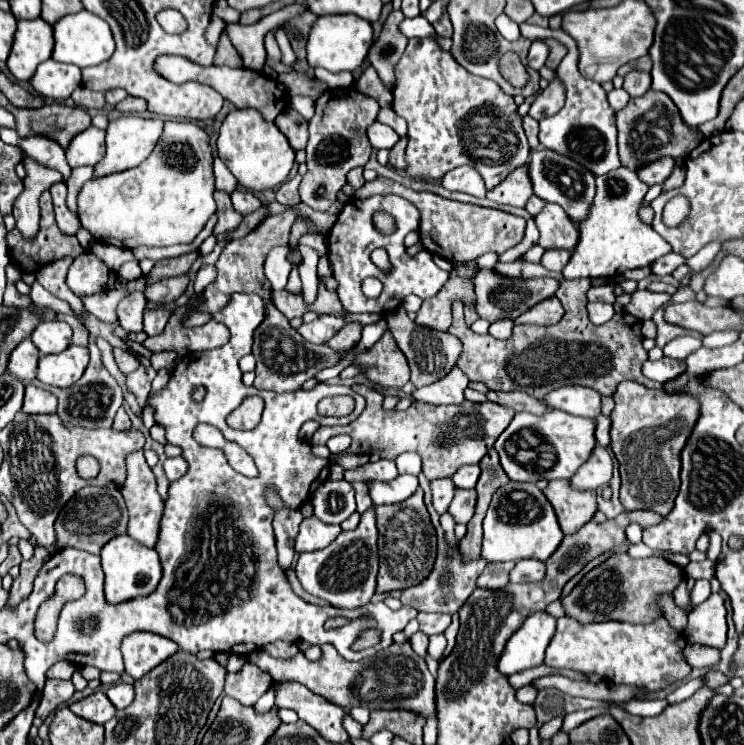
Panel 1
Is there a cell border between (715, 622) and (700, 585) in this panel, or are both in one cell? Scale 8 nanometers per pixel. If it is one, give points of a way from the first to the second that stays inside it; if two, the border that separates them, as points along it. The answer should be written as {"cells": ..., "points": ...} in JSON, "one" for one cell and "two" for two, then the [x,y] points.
{"cells":"two","points":[[689,613],[691,613],[699,604],[702,604],[705,600],[707,600],[707,598],[712,593]]}

